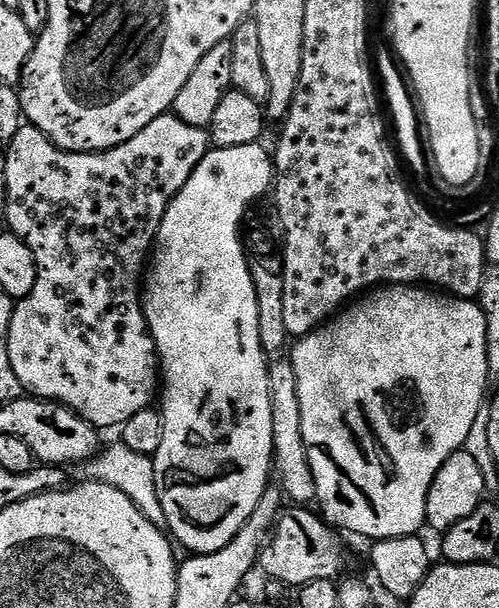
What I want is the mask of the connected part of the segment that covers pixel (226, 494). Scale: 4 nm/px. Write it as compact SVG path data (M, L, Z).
M262 144L246 145L245 147L225 147L224 149L212 148L201 159L199 166L193 171L193 175L189 179L189 183L185 183L182 191L172 199L170 207L165 211L165 219L159 228L158 238L153 246L154 253L149 261L149 268L145 273L145 284L141 289L141 304L143 306L143 314L147 320L147 327L152 339L155 340L155 351L159 355L159 367L161 370L161 401L163 397L163 405L161 404L161 412L163 414L163 434L161 435L161 447L157 447L154 455L155 474L157 475L157 499L161 499L161 508L165 511L165 519L167 520L166 528L169 530L170 536L176 542L179 541L188 550L191 555L198 555L200 553L220 553L229 542L235 538L241 531L241 527L245 527L245 523L253 515L253 511L257 507L257 503L261 503L263 492L269 488L270 479L273 477L273 454L275 448L273 447L273 415L271 414L271 392L269 391L269 375L267 374L267 366L269 364L268 354L263 352L261 347L261 335L259 334L259 320L257 319L257 291L253 279L249 275L249 267L247 266L248 254L245 252L245 241L241 236L241 229L239 233L239 224L243 221L243 216L247 213L247 208L254 203L258 197L268 196L269 190L273 185L273 178L275 176L275 167L273 164L273 157L270 152L263 150Z

